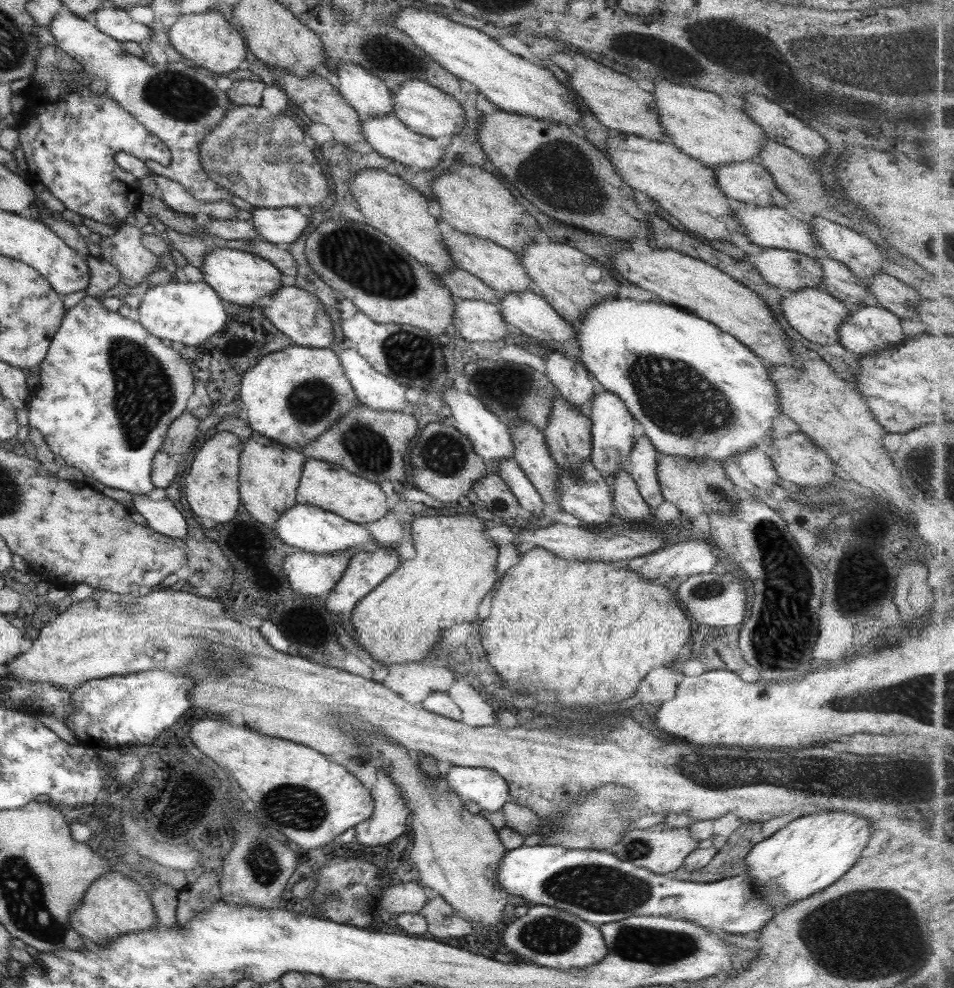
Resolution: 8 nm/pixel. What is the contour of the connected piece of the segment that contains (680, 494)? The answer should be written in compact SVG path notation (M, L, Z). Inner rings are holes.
M657 452L656 477L662 497L680 512L681 519L690 521L700 515L728 514L738 506L742 493L728 479L723 464L715 460L689 460L682 456L665 456Z

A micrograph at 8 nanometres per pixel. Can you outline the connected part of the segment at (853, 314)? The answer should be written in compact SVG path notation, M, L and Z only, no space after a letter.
M853 306L838 328L838 342L859 357L883 352L906 340L899 320L883 308Z

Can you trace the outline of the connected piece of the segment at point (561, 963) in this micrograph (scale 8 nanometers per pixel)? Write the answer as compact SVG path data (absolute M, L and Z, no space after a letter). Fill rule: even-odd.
M529 904L525 915L507 923L501 934L503 946L521 960L527 958L542 967L551 967L567 971L591 967L607 954L607 940L601 936L598 926L581 920L570 912L555 907Z

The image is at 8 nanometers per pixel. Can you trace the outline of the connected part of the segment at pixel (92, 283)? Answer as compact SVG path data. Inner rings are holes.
M92 256L84 257L83 261L89 270L89 280L85 288L87 297L96 299L97 295L120 283L120 274L111 264Z

